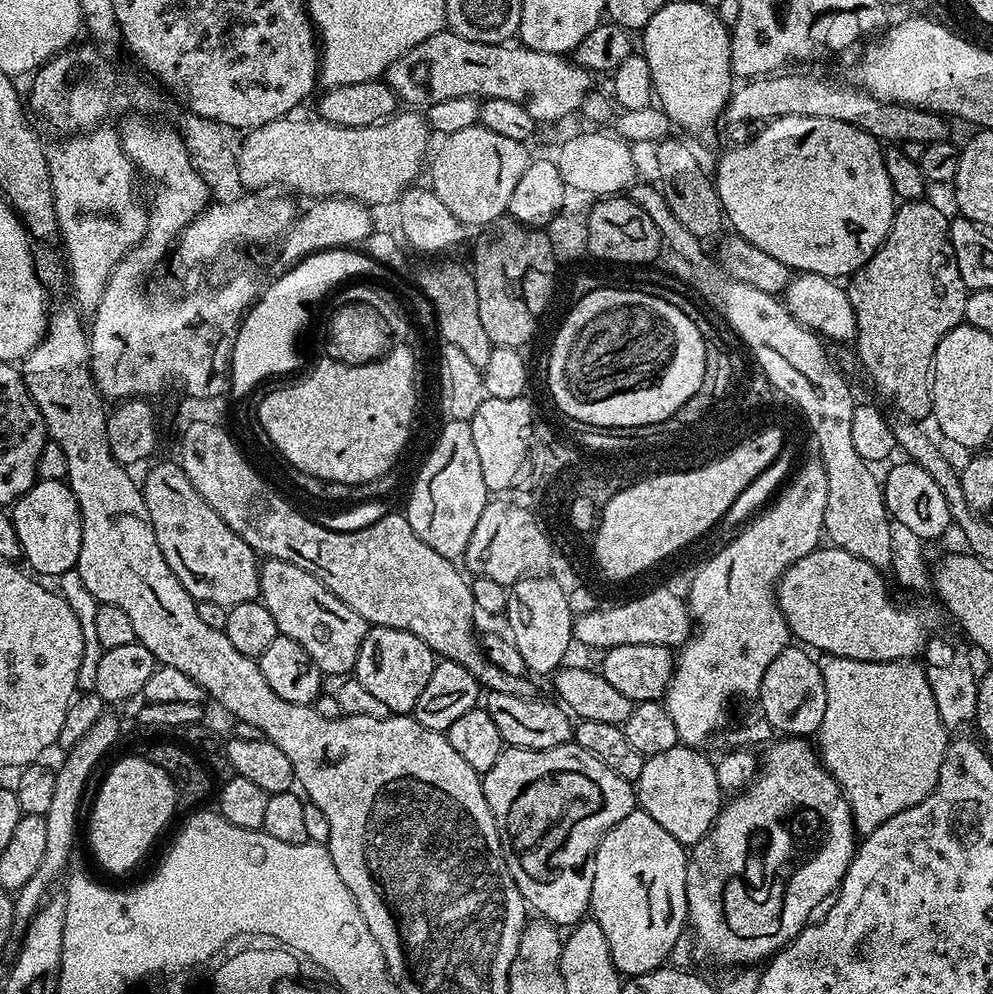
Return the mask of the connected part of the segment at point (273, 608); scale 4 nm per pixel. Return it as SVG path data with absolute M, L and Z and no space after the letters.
M265 559L260 565L258 599L274 617L277 633L298 642L325 677L340 678L355 669L362 638L366 638L370 625L323 582L314 578L314 574L302 570L302 566L294 566L294 562Z

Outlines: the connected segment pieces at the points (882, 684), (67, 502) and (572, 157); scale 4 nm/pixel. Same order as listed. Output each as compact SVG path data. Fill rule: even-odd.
M821 655L819 657L822 679L826 686L826 714L823 715L820 729L818 731L818 755L828 773L840 783L840 788L844 796L850 802L852 807L852 820L861 833L867 834L873 832L882 822L902 814L902 810L910 810L922 798L926 798L936 789L938 782L938 770L942 766L944 752L948 748L950 739L949 733L944 731L944 723L938 714L938 706L934 706L934 694L930 694L930 682L926 678L923 667L911 659L898 661L854 661L852 658L838 657L831 655Z
M37 479L32 489L11 505L10 515L22 549L23 559L25 561L28 559L29 565L27 564L27 567L37 577L52 576L52 578L58 578L63 572L70 572L75 569L78 550L82 546L82 522L80 521L78 502L74 498L72 489L68 487L65 481Z
M592 130L596 132L580 132L577 136L572 136L560 149L554 153L554 159L558 166L558 174L562 174L565 185L576 192L585 192L591 198L607 198L623 193L625 190L632 188L637 183L636 177L636 160L632 157L634 152L633 145L628 141L620 139L615 134L607 136L604 130Z

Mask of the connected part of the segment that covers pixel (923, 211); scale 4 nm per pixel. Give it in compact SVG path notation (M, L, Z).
M928 198L903 201L896 209L888 237L882 242L882 246L872 255L870 262L866 262L866 266L859 268L846 284L850 306L854 306L854 318L856 319L854 347L856 347L856 356L860 359L865 374L872 379L873 386L893 404L891 407L895 411L901 412L904 416L909 416L911 420L917 422L923 421L925 419L923 416L927 417L932 410L932 359L936 357L938 342L942 342L942 338L946 338L946 334L950 330L954 330L964 320L966 298L970 291L962 282L962 274L958 270L958 262L954 258L954 246L950 242L950 234L948 233L949 227L950 216L947 216L938 205L931 204Z

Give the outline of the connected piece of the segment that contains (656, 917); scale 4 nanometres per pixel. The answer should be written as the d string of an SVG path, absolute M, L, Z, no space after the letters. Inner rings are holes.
M633 810L630 814L626 814L626 818L622 818L622 822L614 825L602 838L602 842L596 851L596 861L594 862L594 886L590 894L590 916L602 928L602 932L606 936L606 942L609 943L613 964L617 971L625 977L641 976L655 968L665 967L669 963L668 955L675 950L676 943L680 940L680 935L686 932L686 925L688 924L688 899L686 898L688 857L689 853L686 851L685 845L677 842L674 834L669 834L667 830L662 830L662 826L658 826L658 822L654 822L654 818L650 818L650 814L646 814L642 810Z

